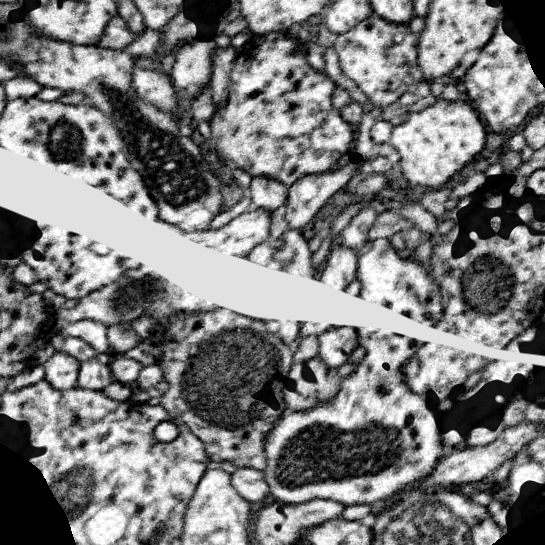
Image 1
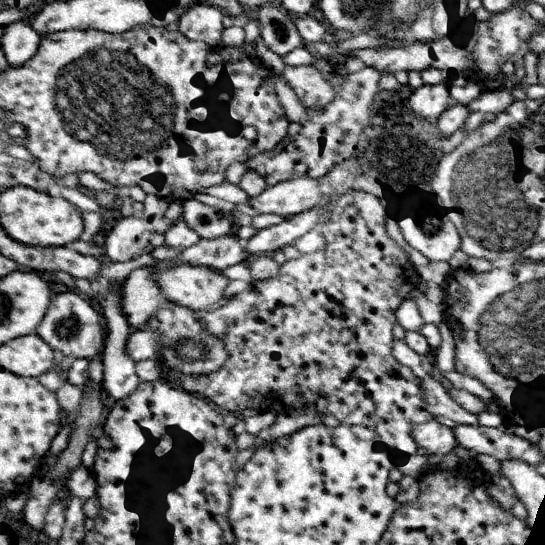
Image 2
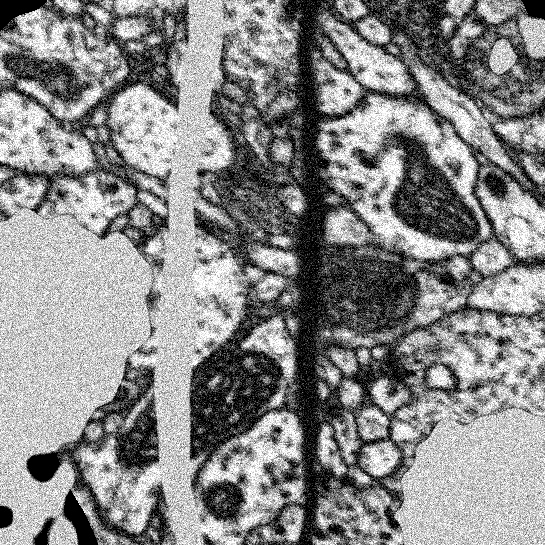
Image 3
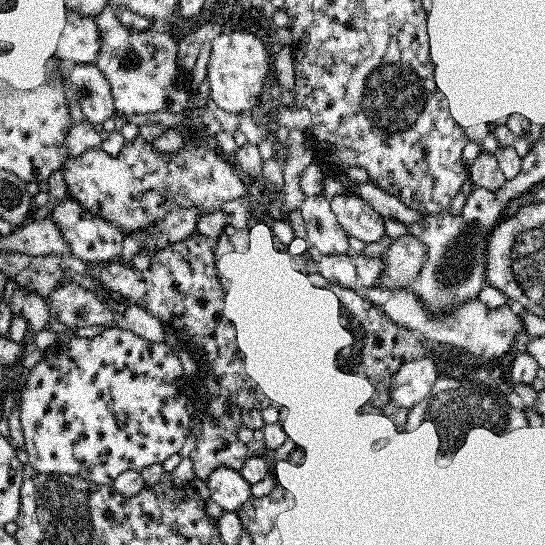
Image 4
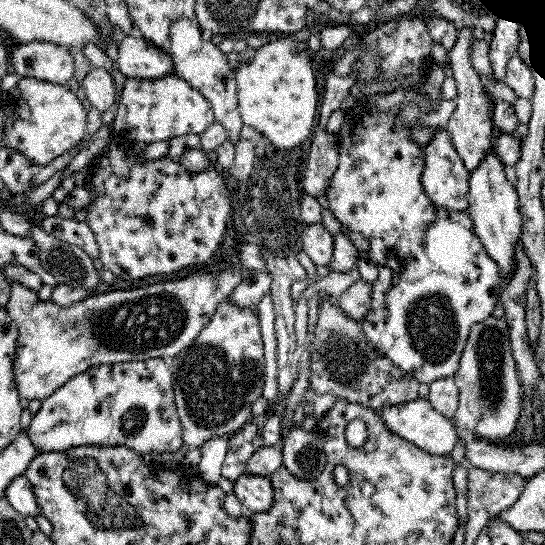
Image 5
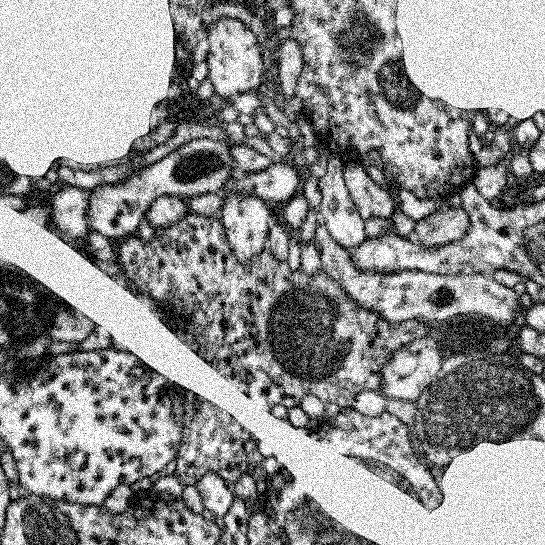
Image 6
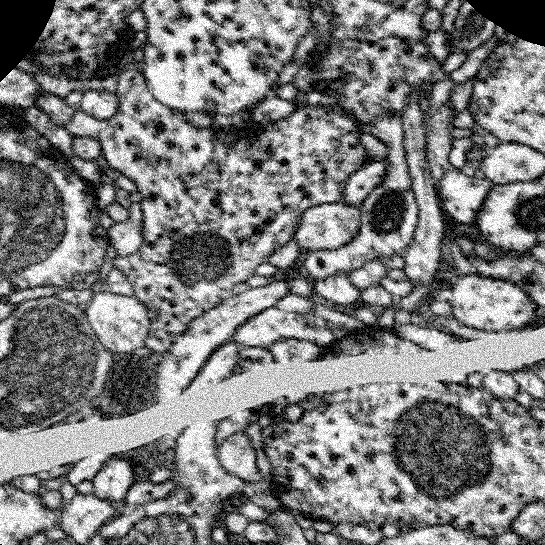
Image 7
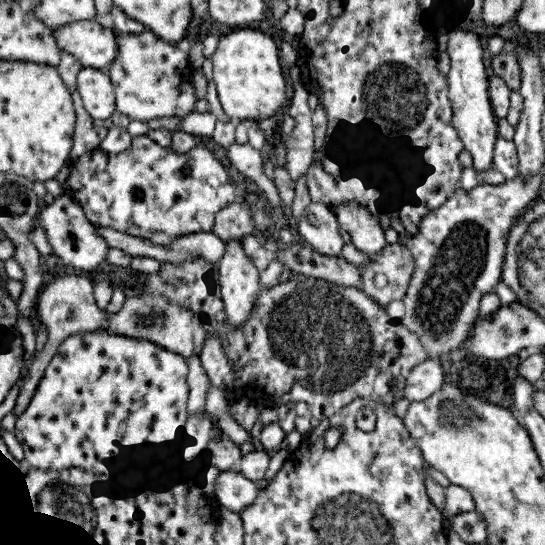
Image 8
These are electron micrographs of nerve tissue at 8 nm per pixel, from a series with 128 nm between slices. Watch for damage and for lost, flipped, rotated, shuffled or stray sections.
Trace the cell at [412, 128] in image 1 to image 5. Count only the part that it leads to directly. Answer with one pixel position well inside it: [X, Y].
[278, 94]

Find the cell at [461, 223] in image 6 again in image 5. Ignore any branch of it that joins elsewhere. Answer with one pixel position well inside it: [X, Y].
[354, 303]

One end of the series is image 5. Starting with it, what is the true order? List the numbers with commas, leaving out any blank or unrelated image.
5, 3, 1, 8, 4, 6, 7, 2

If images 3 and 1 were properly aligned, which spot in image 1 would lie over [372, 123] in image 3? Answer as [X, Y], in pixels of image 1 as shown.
[398, 416]

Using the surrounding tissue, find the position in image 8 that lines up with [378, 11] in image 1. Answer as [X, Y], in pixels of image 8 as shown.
[114, 68]

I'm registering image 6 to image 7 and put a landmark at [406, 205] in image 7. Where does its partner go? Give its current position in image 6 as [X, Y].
[184, 153]

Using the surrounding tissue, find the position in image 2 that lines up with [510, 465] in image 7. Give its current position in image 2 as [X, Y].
[47, 87]

